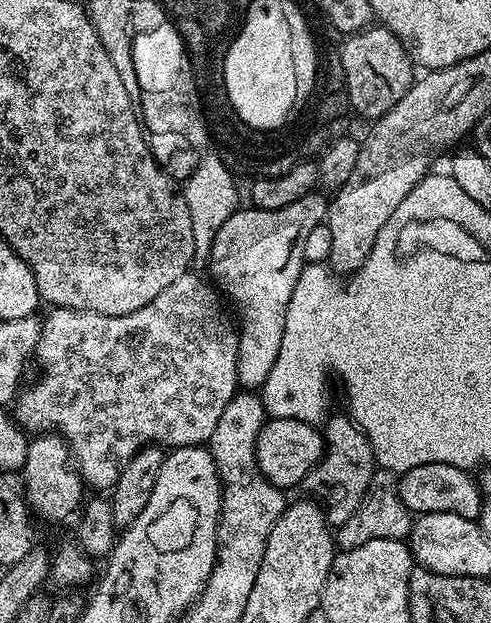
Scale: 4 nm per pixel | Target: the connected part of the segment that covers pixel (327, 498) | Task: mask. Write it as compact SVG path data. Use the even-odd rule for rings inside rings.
M330 414L323 423L325 453L316 467L307 473L307 477L299 485L306 496L312 497L321 504L325 520L330 525L340 525L348 521L365 500L367 489L371 485L371 477L375 470L373 450L367 437L358 429L348 414Z

